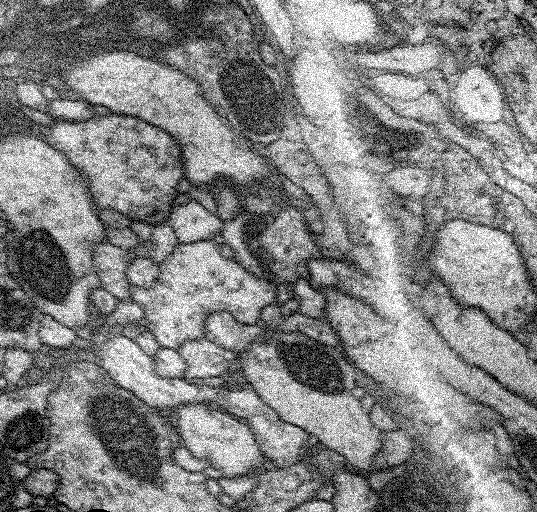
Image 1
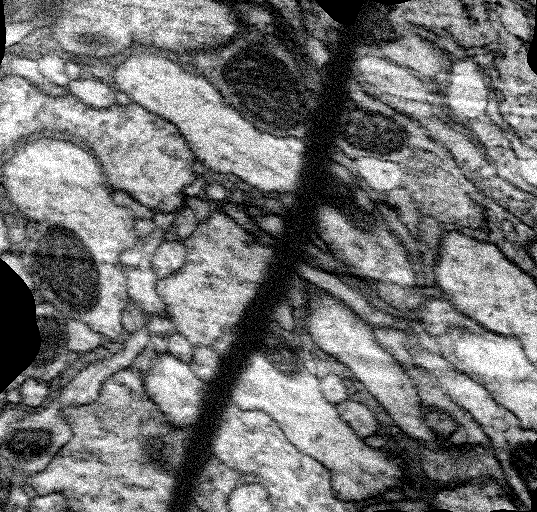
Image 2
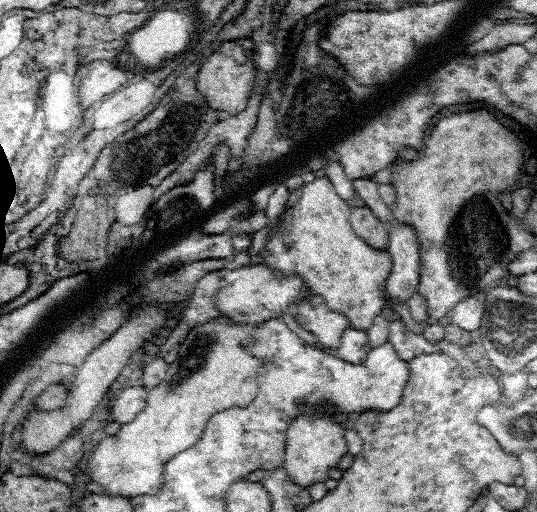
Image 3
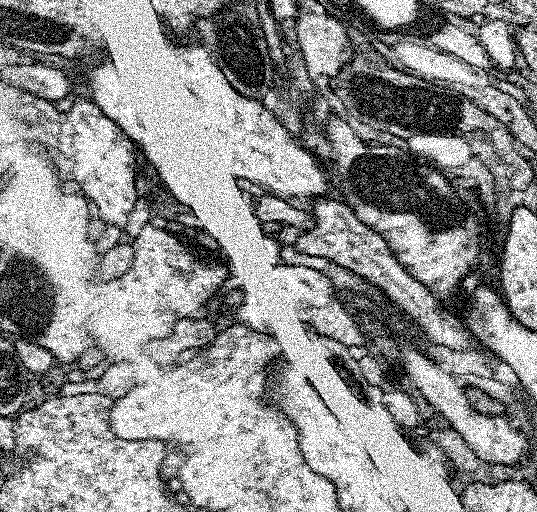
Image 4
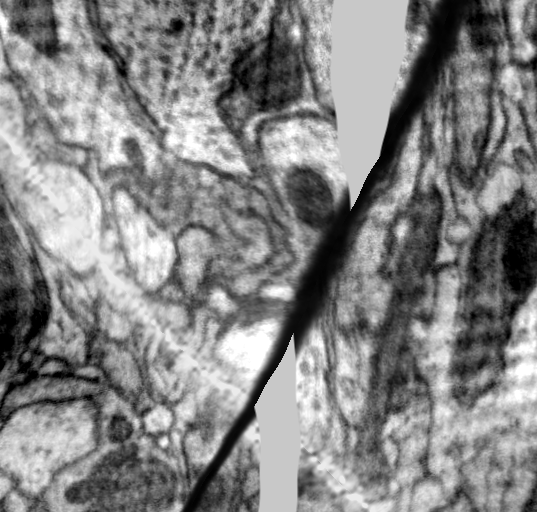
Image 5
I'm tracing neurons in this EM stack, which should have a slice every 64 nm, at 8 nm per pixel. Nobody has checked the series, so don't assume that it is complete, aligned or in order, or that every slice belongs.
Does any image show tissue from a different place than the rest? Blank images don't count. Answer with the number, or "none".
5

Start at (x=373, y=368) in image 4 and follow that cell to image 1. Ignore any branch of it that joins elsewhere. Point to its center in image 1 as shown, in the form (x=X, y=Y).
(x=381, y=420)

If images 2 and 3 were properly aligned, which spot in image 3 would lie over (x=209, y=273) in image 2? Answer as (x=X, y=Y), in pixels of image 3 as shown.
(x=337, y=244)

